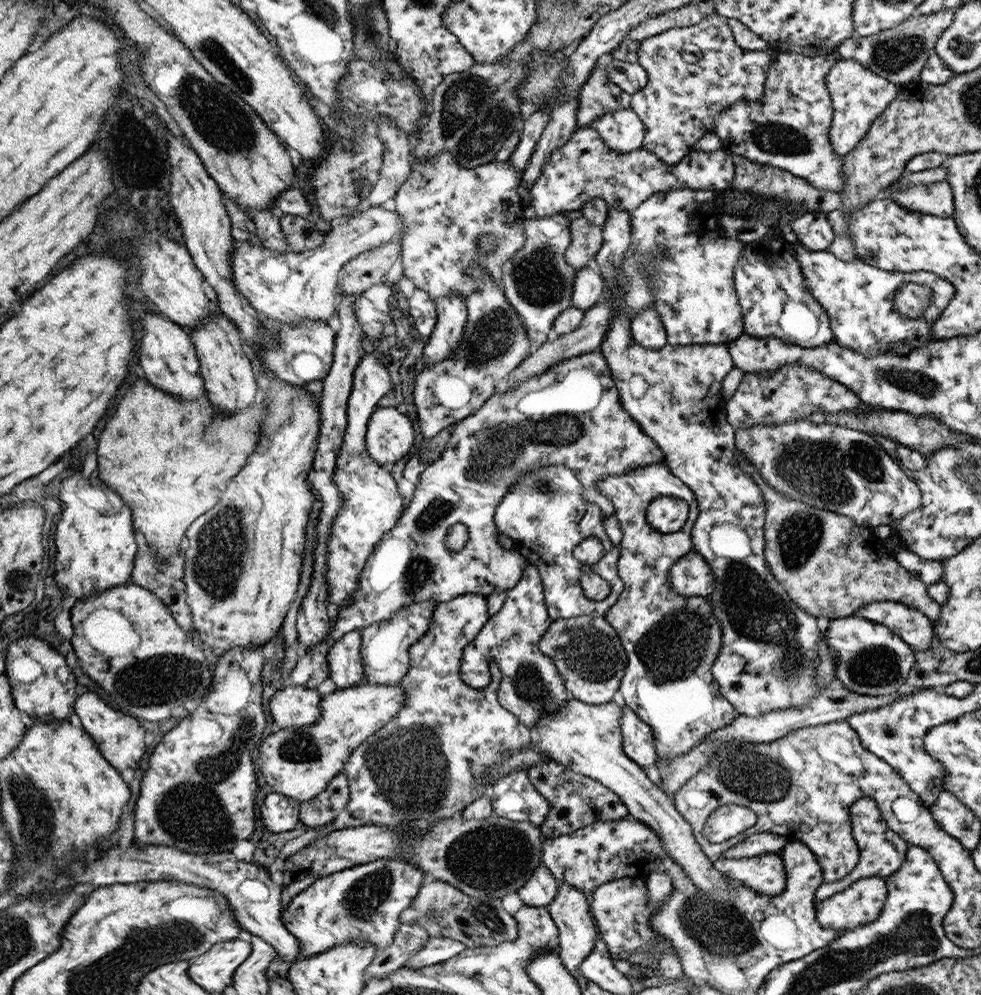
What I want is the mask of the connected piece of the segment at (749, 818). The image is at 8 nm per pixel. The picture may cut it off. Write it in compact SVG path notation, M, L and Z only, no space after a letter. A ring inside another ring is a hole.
M728 804L711 813L703 834L711 842L720 844L722 841L740 839L756 821L758 814L754 810L747 806Z

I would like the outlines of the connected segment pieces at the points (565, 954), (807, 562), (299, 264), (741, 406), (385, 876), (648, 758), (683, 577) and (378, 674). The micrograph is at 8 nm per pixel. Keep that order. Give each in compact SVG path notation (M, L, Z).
M563 880L558 881L558 888L556 898L547 906L547 909L559 927L560 944L558 951L560 951L560 957L562 957L567 970L575 978L580 978L580 963L594 950L597 930L589 911L587 895L581 890L566 884Z
M735 449L735 461L749 477L759 483L767 503L766 524L763 530L766 538L766 561L771 567L776 580L783 583L788 596L808 614L828 616L830 619L854 616L855 612L871 602L892 601L917 608L931 621L936 622L941 615L941 606L930 598L927 585L916 575L908 572L887 548L884 540L874 535L872 528L858 526L851 518L820 507L788 498L779 493L774 486L763 480L759 469L748 460L744 452Z
M390 205L366 206L355 217L350 218L345 226L328 229L324 235L324 243L313 250L290 250L282 253L258 247L256 244L235 241L235 250L231 255L233 281L248 302L268 319L288 326L301 324L304 319L327 322L334 314L336 286L343 266L366 250L394 242L398 257L384 278L397 285L408 301L417 288L402 275L401 242L404 227L404 220L400 219L400 215Z
M784 365L773 372L748 372L741 380L740 386L732 395L732 398L725 404L727 421L735 430L750 428L756 425L780 425L786 421L795 421L806 418L819 417L822 413L835 413L850 408L856 408L861 403L858 395L852 392L847 386L832 380L822 374L815 367L796 365Z
M402 858L378 859L316 879L296 894L281 914L288 932L300 941L301 953L297 960L314 957L344 943L360 943L360 940L368 940L375 945L375 954L380 954L395 941L401 925L399 917L427 879L414 862Z
M622 704L622 736L623 750L647 772L658 761L655 728L644 723L635 710Z
M693 548L672 565L667 579L680 596L707 597L715 592L715 576L703 555Z
M437 600L413 602L404 606L387 621L376 622L362 629L362 656L369 684L397 685L411 670L412 646L419 641L431 626L431 618L438 606Z

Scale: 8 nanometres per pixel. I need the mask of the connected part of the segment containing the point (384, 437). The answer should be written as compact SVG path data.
M377 408L371 414L366 434L368 453L376 463L394 464L414 444L414 422L396 408Z

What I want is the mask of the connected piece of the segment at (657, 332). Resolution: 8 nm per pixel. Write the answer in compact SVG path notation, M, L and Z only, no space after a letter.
M654 308L642 309L632 318L631 334L636 343L648 349L658 350L668 345L666 327Z

